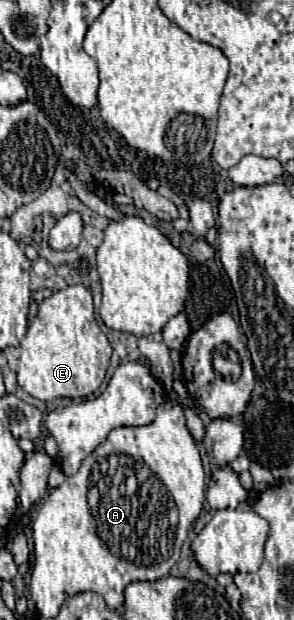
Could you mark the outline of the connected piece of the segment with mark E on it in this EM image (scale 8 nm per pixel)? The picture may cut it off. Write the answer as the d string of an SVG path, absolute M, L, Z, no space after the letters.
M83 284L57 290L39 304L39 312L21 340L17 382L39 400L89 398L103 384L111 346L95 320L91 290Z

